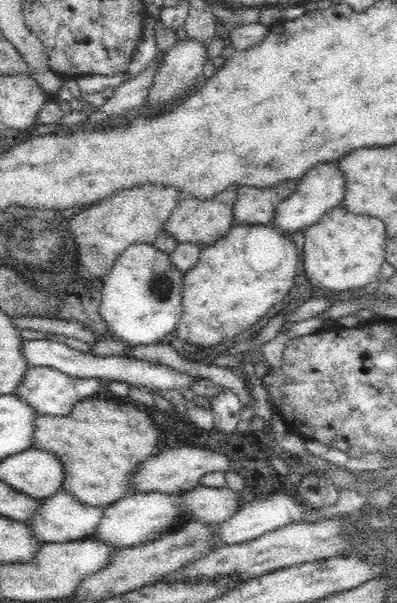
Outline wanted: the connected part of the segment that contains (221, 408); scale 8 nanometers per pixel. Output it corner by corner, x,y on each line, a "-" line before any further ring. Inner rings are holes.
223,387
223,391
212,395
209,399
214,426
226,434
238,432
236,424
241,420
240,411
242,408
238,395
232,389

